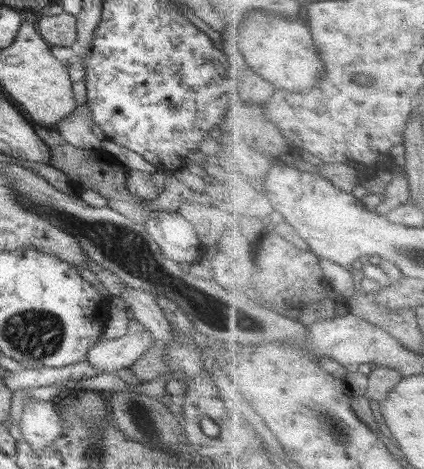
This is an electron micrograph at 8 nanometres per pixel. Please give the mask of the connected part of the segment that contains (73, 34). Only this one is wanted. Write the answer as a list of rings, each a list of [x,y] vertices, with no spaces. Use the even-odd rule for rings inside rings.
[[[67,12],[54,16],[41,13],[35,24],[40,36],[49,45],[75,47],[78,38],[75,16]]]

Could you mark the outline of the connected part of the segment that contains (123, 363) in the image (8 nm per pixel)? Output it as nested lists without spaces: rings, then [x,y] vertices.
[[[148,330],[137,334],[126,333],[112,340],[98,341],[88,349],[86,359],[102,374],[116,373],[121,368],[133,365],[152,348],[152,344],[153,334]]]

